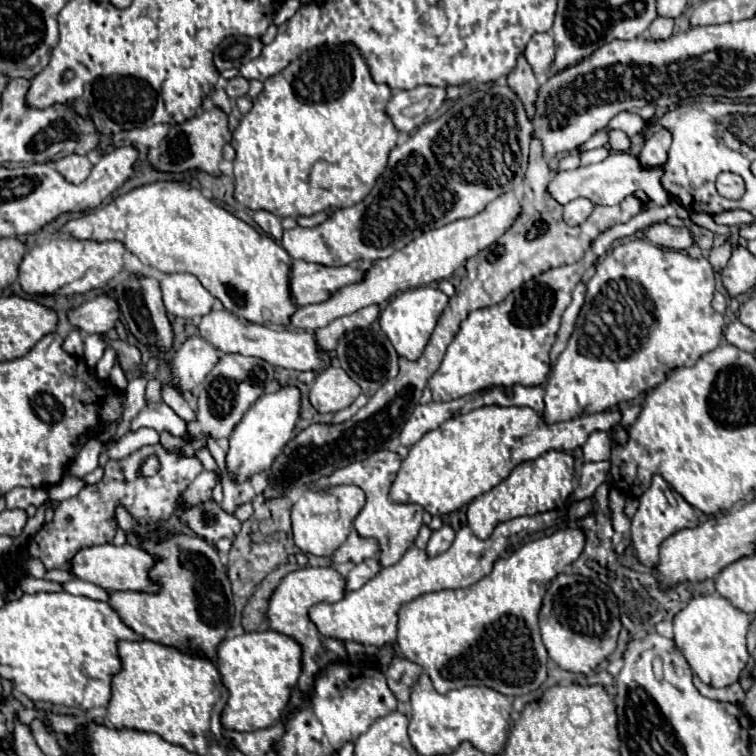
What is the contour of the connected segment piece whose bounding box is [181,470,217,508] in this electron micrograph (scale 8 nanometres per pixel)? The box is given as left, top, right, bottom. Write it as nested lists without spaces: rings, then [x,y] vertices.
[[[203,470],[203,472],[185,488],[185,492],[181,494],[183,506],[187,508],[187,504],[199,504],[199,502],[203,502],[203,500],[209,500],[209,498],[211,498],[211,490],[213,490],[215,484],[217,484],[217,476],[215,476],[213,472]]]

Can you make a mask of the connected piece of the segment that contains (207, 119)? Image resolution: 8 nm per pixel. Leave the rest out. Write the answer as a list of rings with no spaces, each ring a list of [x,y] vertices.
[[[213,106],[211,110],[203,110],[201,114],[183,124],[169,126],[169,134],[165,136],[165,140],[159,146],[149,148],[147,162],[157,172],[183,174],[189,170],[201,170],[209,176],[221,176],[219,170],[219,162],[223,160],[221,150],[223,144],[227,144],[229,140],[231,132],[227,130],[227,114],[219,106]]]

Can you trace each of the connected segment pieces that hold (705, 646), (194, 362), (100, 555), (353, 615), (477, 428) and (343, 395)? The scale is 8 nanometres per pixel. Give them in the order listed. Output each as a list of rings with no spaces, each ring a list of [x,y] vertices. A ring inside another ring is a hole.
[[[707,594],[691,598],[689,604],[675,616],[675,644],[683,652],[691,670],[709,686],[725,688],[735,684],[749,660],[749,652],[745,646],[745,634],[753,614],[745,614],[731,606],[719,594]]]
[[[199,336],[187,338],[183,346],[175,350],[171,358],[171,380],[181,388],[185,400],[193,398],[195,386],[205,380],[207,372],[217,364],[217,360],[219,352]]]
[[[103,544],[103,546],[85,548],[75,554],[71,564],[73,564],[73,574],[77,578],[93,582],[93,584],[105,588],[107,592],[127,592],[127,590],[159,592],[159,588],[155,588],[155,584],[151,584],[151,576],[147,576],[147,572],[151,572],[151,564],[155,564],[155,556],[151,556],[149,552],[143,552],[141,548],[131,546],[131,544],[123,544],[123,546]]]
[[[593,498],[579,500],[579,504],[571,504],[567,510],[549,510],[549,512],[539,512],[535,516],[521,516],[509,522],[503,522],[495,528],[491,538],[479,540],[469,526],[461,526],[457,530],[457,536],[453,544],[449,546],[447,552],[429,558],[425,550],[411,548],[403,554],[403,558],[393,564],[391,568],[383,568],[373,580],[369,580],[365,586],[361,586],[355,592],[347,592],[341,602],[337,604],[317,604],[311,608],[309,616],[319,628],[323,636],[339,638],[339,640],[355,640],[363,646],[383,646],[383,644],[393,644],[397,638],[397,614],[399,608],[427,592],[437,592],[437,590],[447,590],[447,588],[467,588],[487,576],[493,568],[493,562],[507,552],[513,544],[523,540],[529,534],[541,532],[545,528],[563,524],[565,520],[573,518],[585,518],[593,512]]]
[[[483,406],[467,414],[443,422],[437,430],[427,432],[409,456],[401,462],[401,470],[391,486],[391,498],[399,504],[421,504],[429,514],[443,516],[467,506],[479,494],[503,482],[509,472],[525,462],[535,460],[547,450],[573,450],[585,444],[591,432],[609,432],[621,422],[621,412],[605,410],[579,416],[559,424],[545,424],[533,408],[517,406]]]
[[[327,366],[315,380],[309,390],[309,400],[321,414],[335,414],[347,406],[361,394],[361,388],[343,372],[339,366]]]

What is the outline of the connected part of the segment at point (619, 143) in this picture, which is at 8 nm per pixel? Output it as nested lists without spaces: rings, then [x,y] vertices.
[[[611,130],[608,143],[613,150],[619,150],[619,152],[627,152],[631,148],[629,137],[621,130]]]

